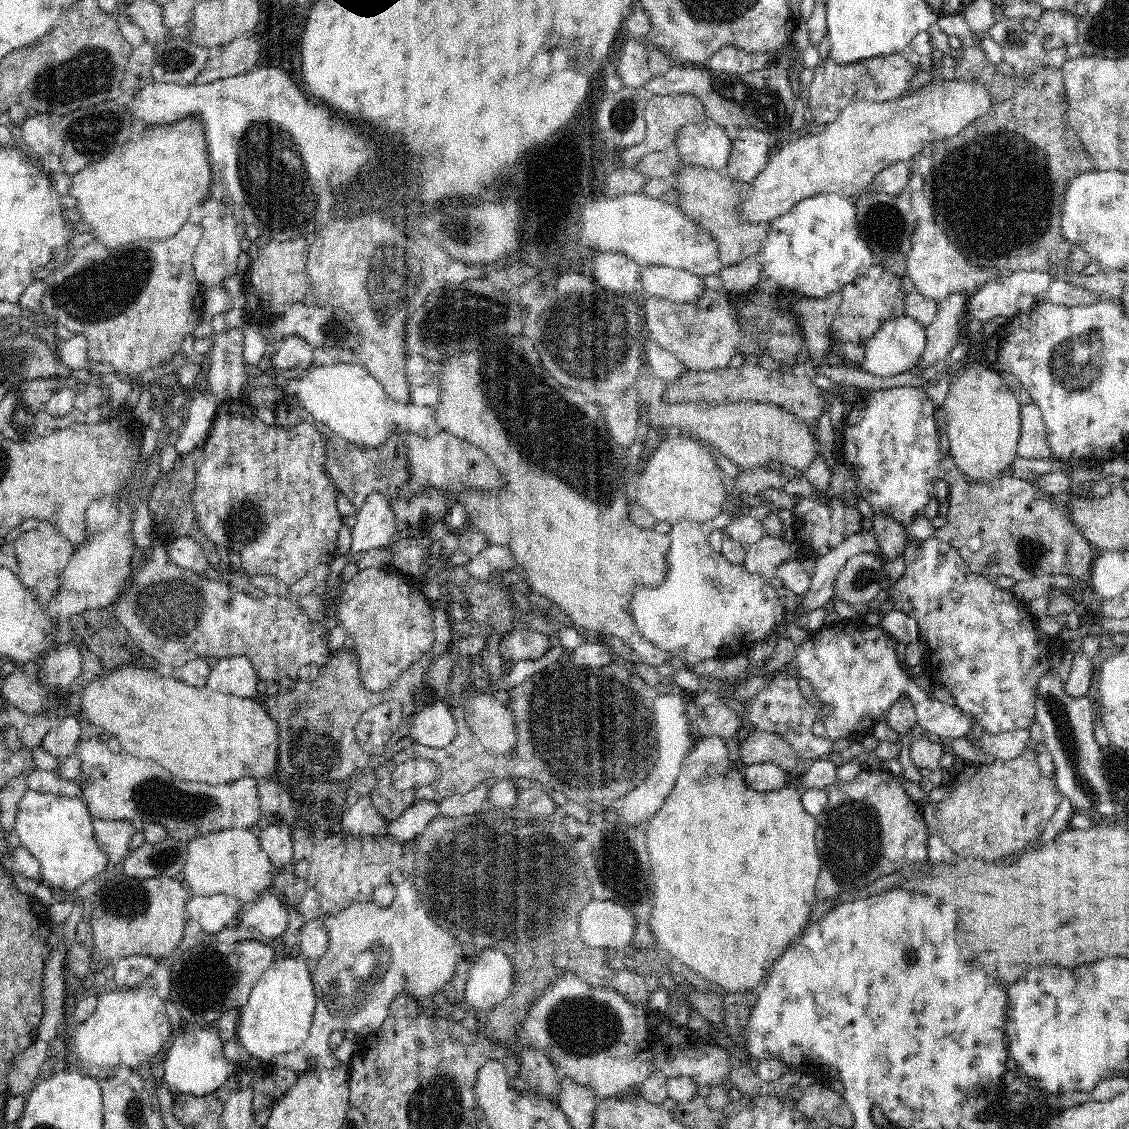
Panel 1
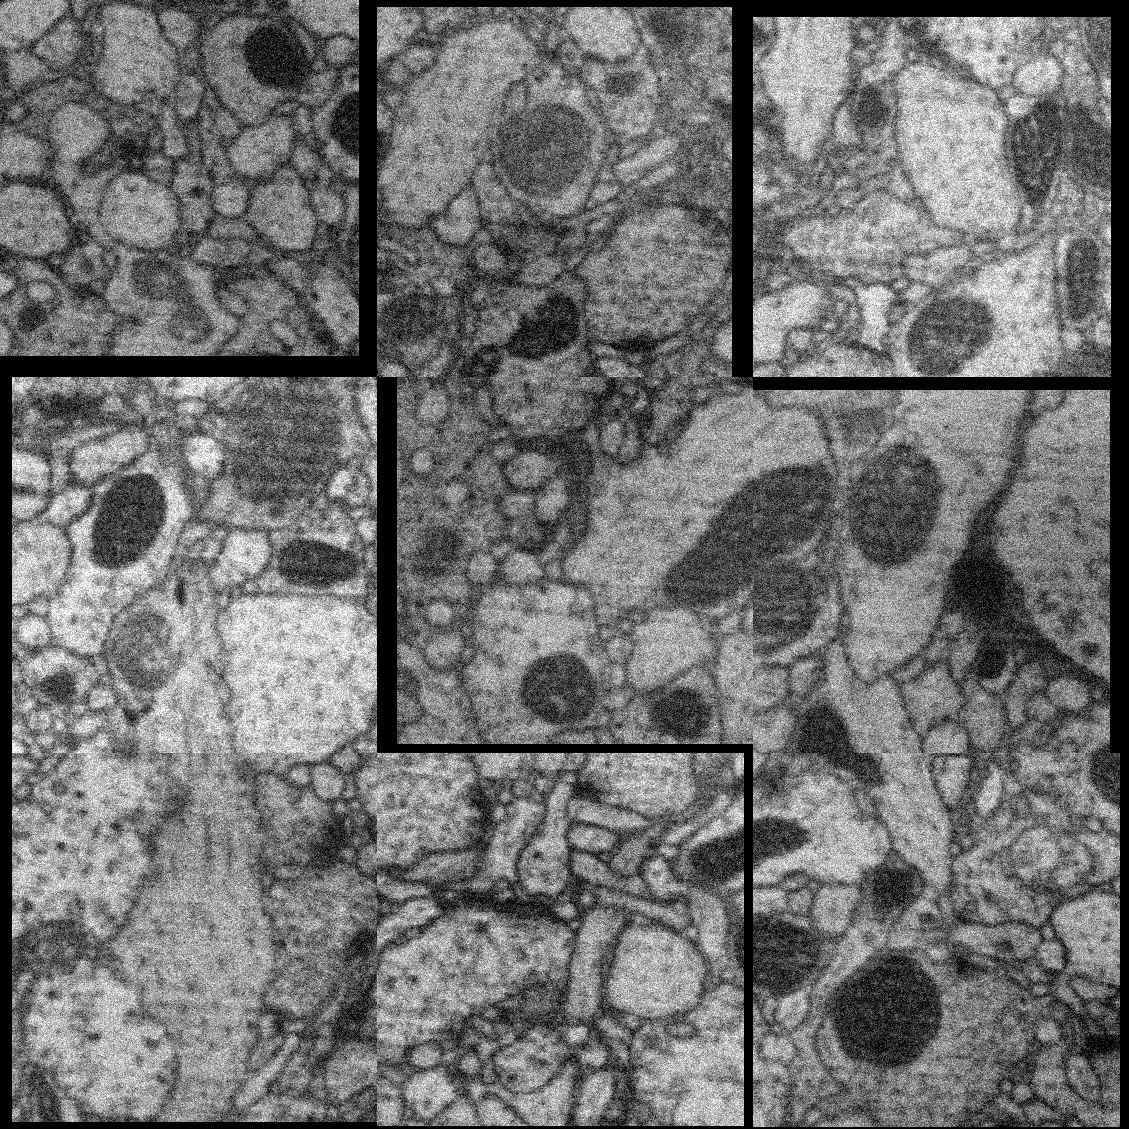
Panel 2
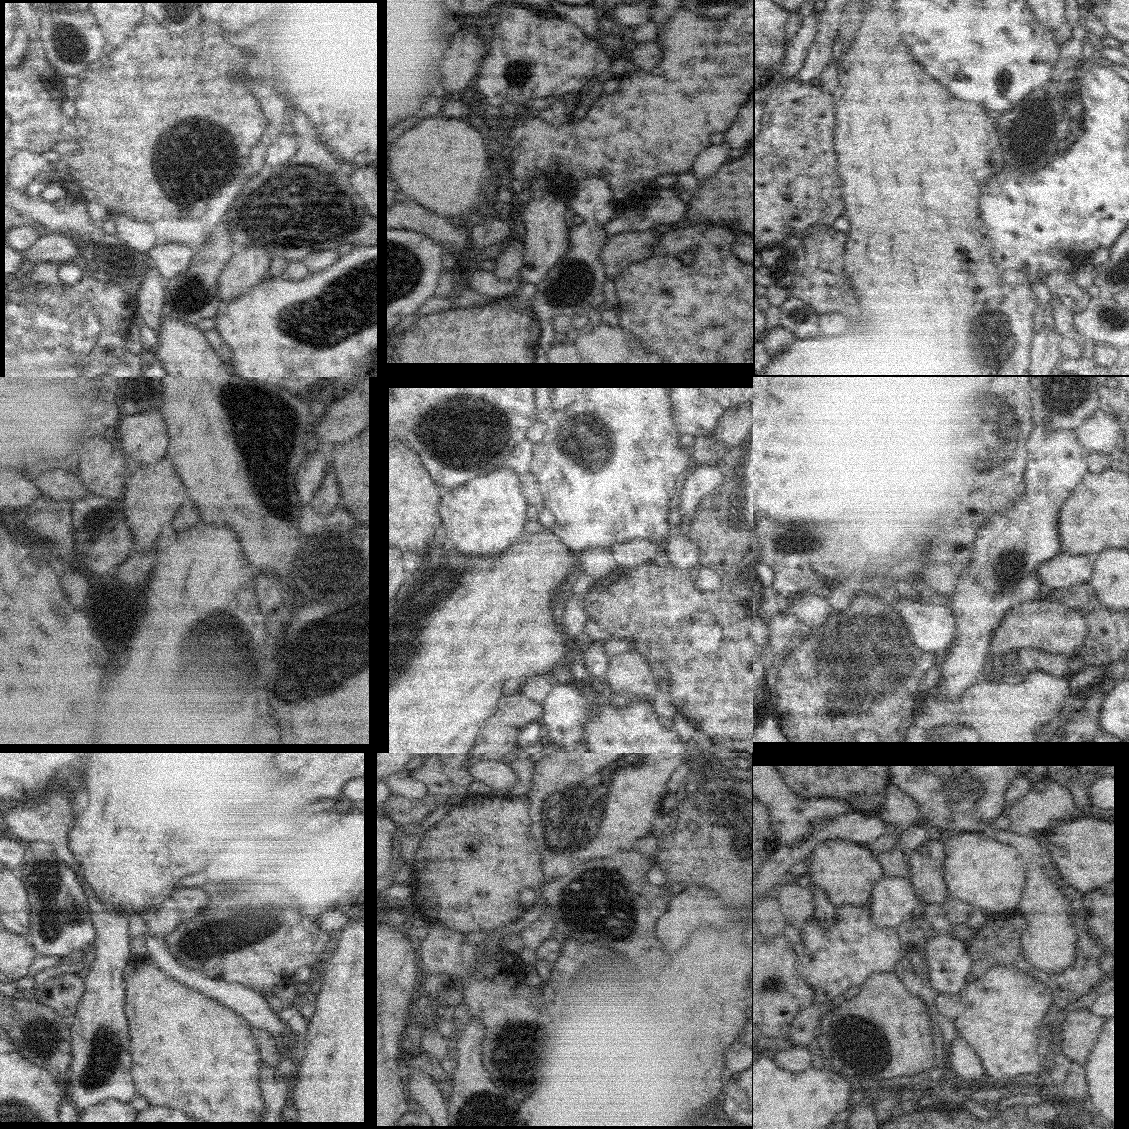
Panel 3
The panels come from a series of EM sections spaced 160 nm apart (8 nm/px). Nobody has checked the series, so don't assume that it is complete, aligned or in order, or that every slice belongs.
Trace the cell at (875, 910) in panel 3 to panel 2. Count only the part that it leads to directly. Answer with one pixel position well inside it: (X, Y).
(228, 199)

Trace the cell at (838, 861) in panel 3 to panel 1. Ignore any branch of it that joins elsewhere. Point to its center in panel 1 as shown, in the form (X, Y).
(231, 863)

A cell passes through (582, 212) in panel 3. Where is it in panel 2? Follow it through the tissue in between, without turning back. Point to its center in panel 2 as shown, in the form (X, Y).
(499, 861)

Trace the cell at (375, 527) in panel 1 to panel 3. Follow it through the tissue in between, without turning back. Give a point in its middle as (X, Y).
(495, 774)

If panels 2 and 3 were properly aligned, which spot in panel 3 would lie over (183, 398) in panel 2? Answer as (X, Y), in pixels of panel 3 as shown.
(972, 681)

